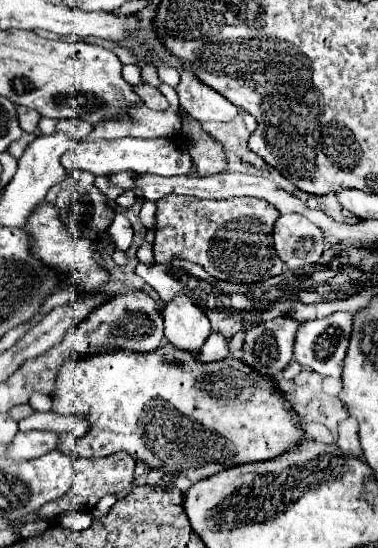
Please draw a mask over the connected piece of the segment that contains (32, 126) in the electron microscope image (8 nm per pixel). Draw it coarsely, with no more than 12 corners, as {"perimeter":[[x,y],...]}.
{"perimeter":[[17,106],[19,126],[25,132],[39,134],[39,112]]}

